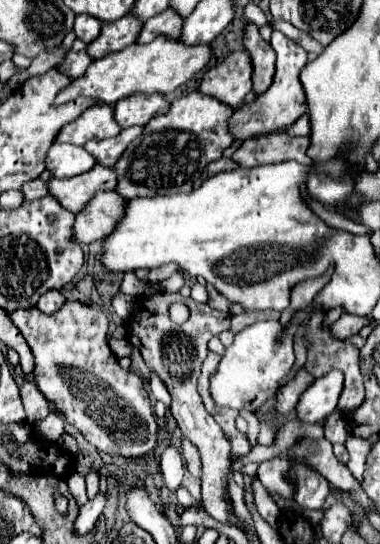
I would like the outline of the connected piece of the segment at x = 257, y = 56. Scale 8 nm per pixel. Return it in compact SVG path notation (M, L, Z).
M253 22L245 24L245 36L243 46L251 54L251 66L253 66L253 92L261 94L265 92L273 82L275 72L275 50L265 42L259 34L259 28Z

